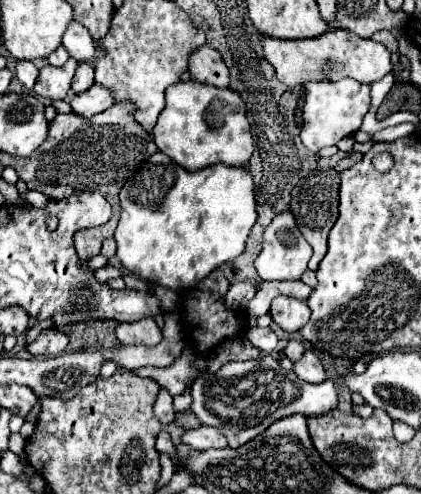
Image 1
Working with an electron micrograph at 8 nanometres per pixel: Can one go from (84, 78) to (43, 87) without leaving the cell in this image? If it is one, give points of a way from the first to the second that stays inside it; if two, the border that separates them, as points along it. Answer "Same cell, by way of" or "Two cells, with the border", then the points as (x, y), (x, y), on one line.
Two cells, with the border (71, 92), (71, 83), (73, 82), (79, 63)

